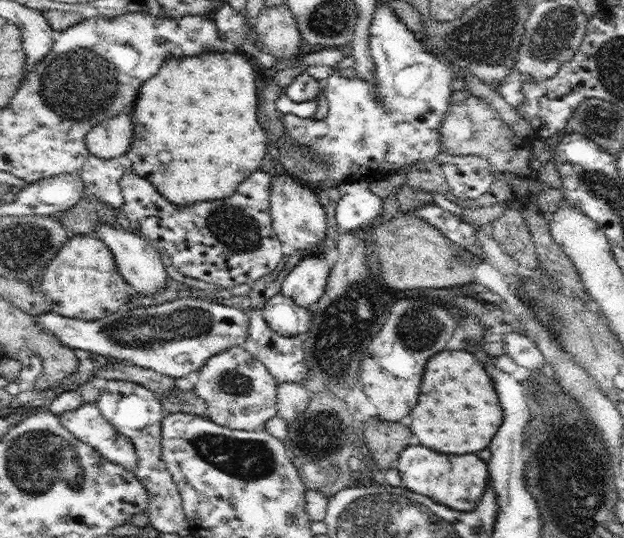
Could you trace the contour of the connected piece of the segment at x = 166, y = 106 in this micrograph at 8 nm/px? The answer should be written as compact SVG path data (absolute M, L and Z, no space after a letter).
M240 51L167 60L157 76L141 86L135 108L129 111L134 122L134 141L127 152L133 162L130 170L149 179L161 195L181 208L231 196L243 178L260 168L267 142L271 140L266 125L257 122L257 88L261 81L258 67Z

